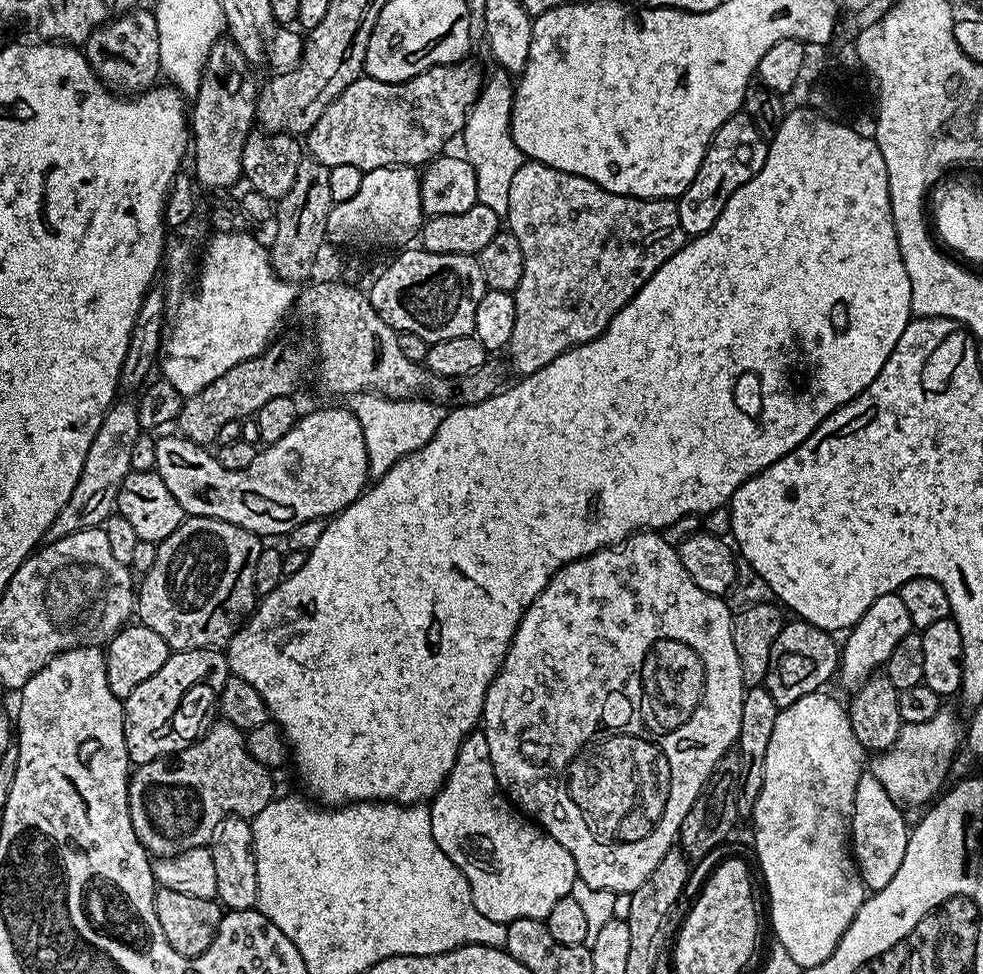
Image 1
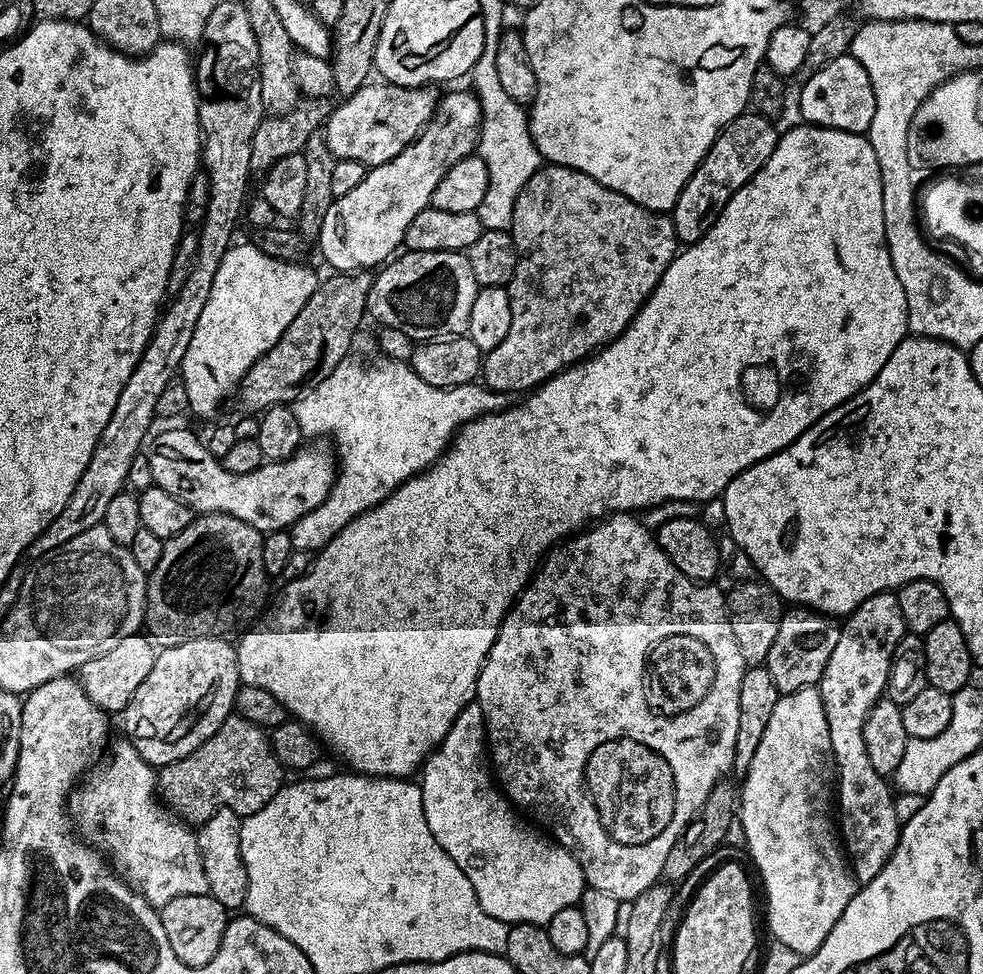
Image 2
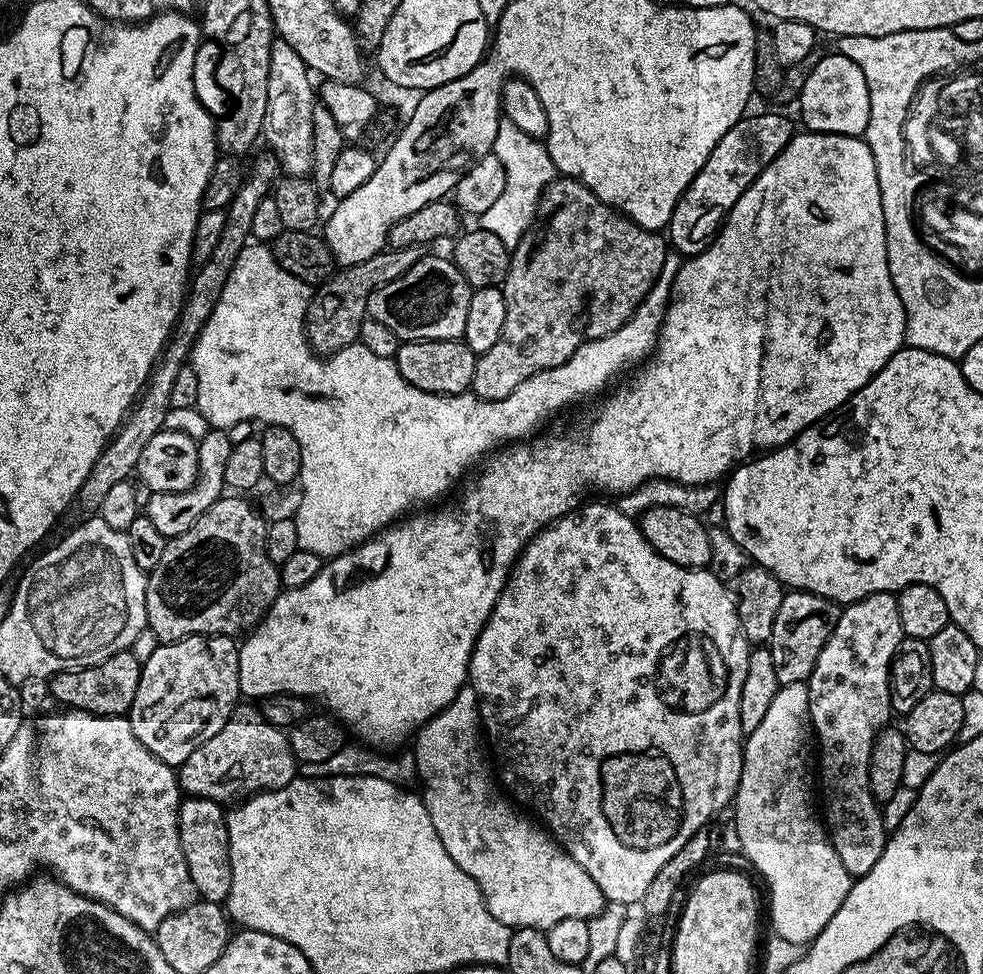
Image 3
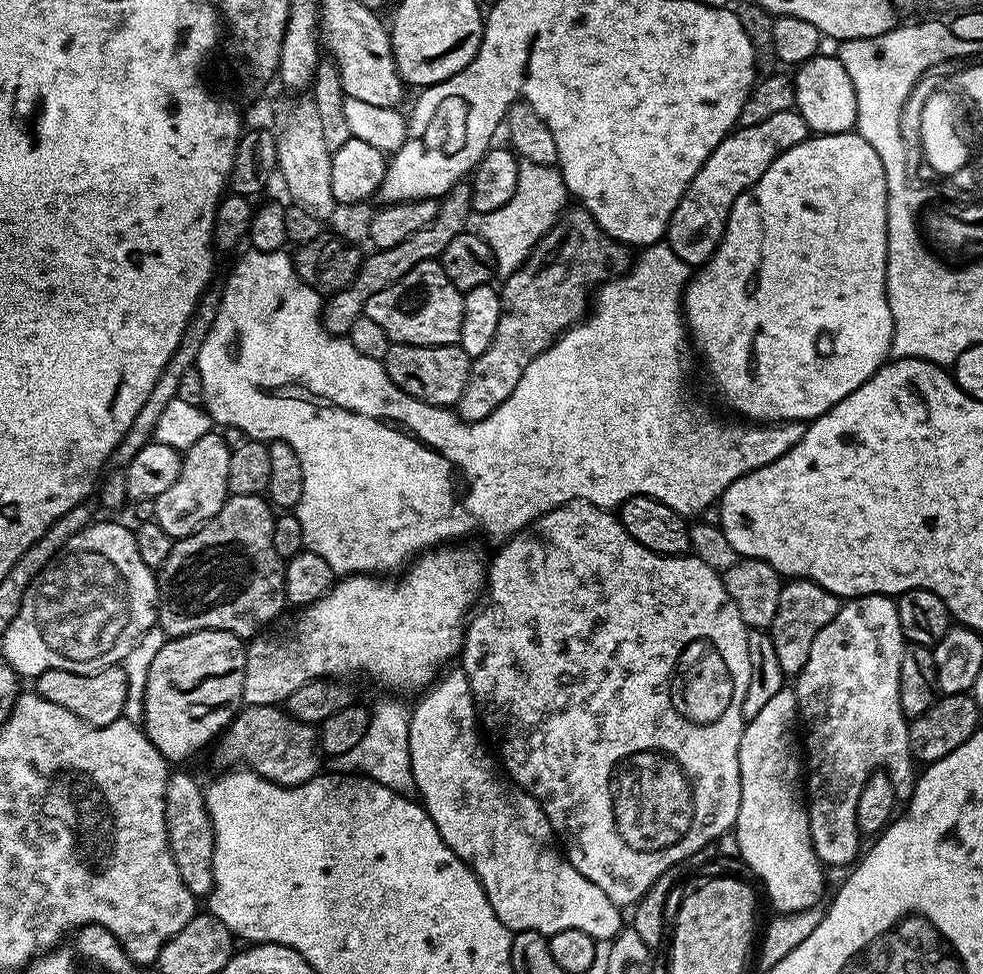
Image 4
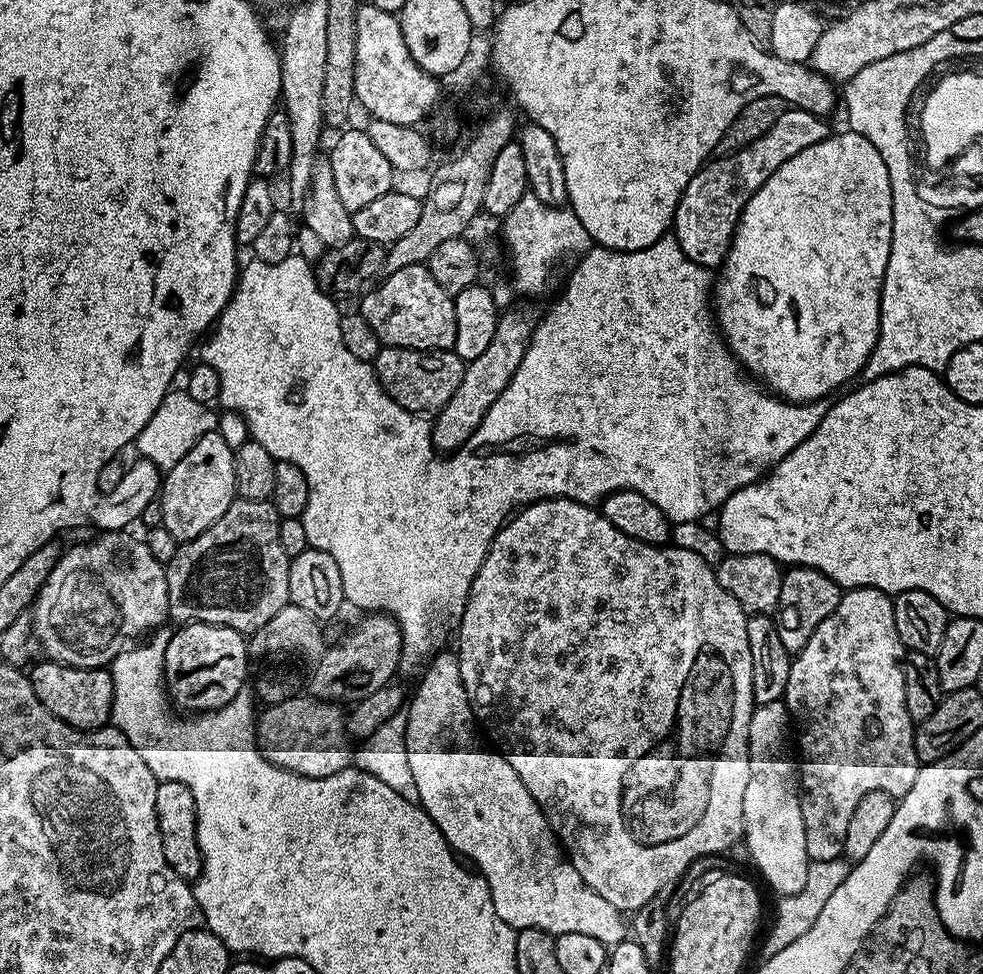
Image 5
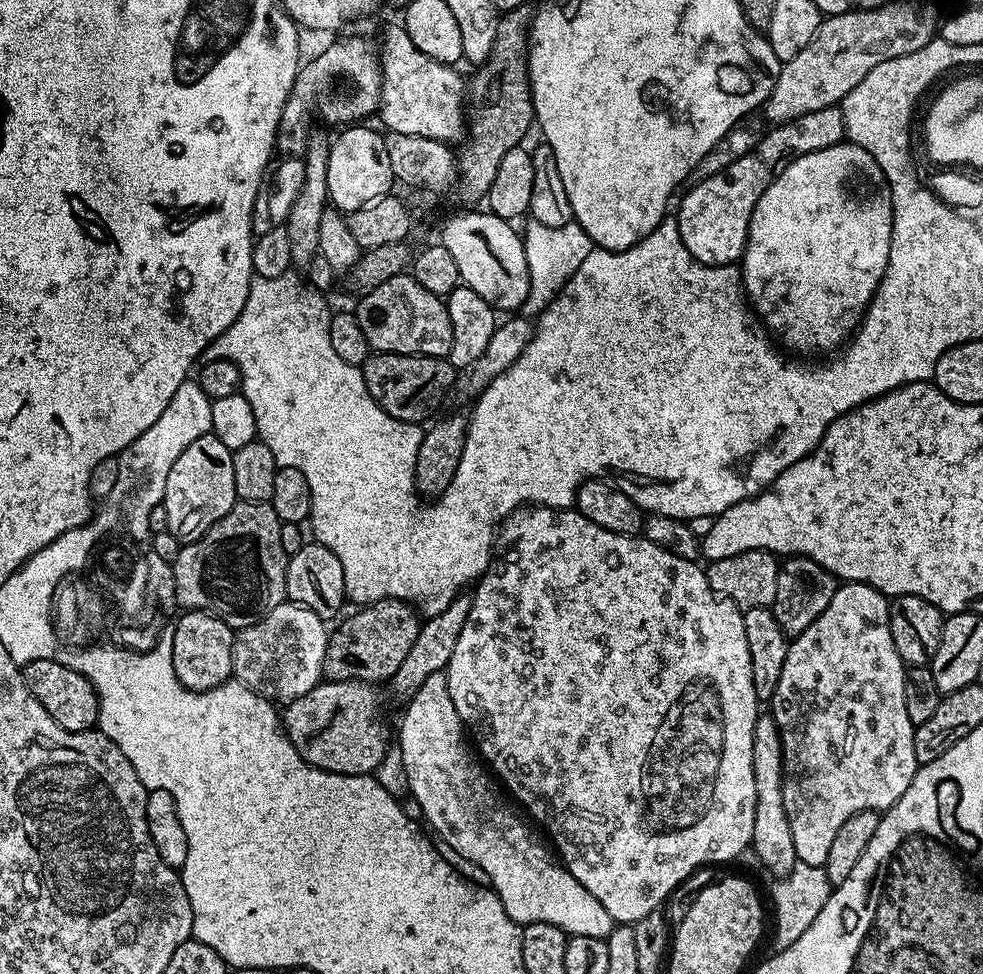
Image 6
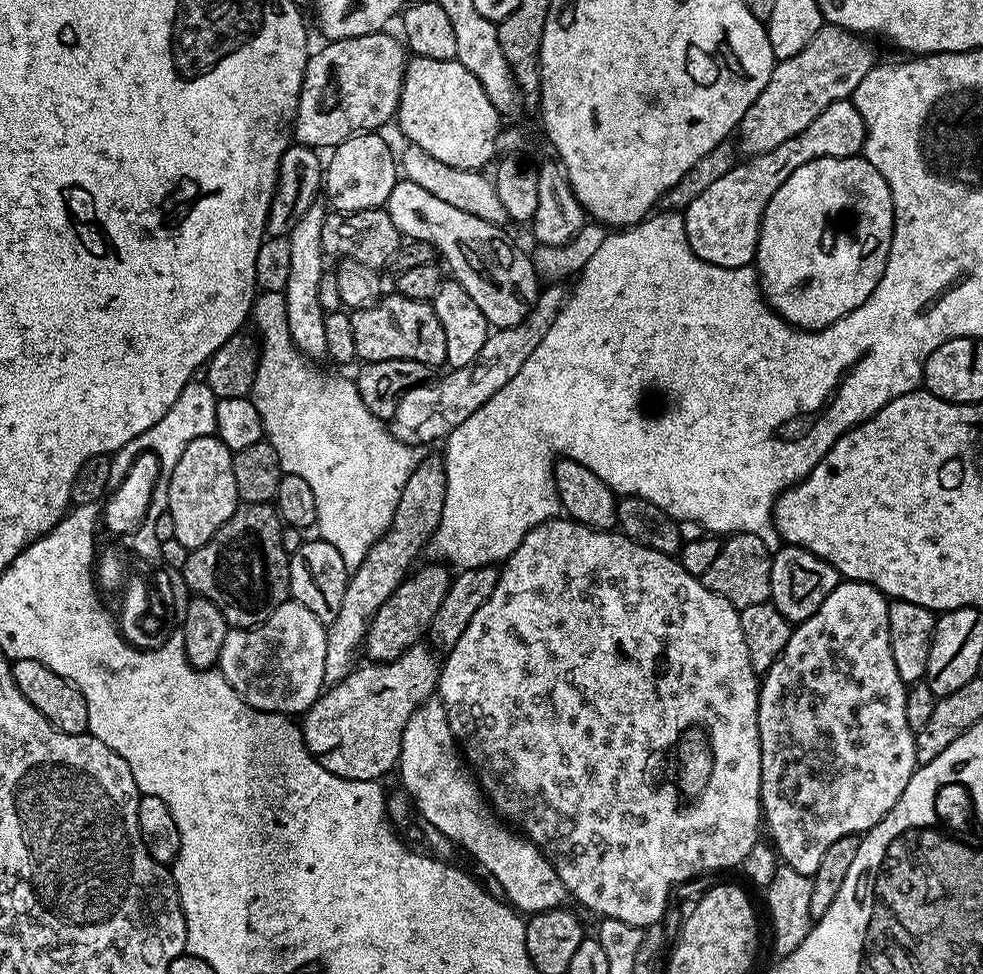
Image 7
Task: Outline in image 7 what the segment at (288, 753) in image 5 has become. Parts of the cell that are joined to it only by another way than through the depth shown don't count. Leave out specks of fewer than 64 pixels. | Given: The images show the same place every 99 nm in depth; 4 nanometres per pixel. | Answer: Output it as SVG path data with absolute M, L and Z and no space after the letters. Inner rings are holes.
M421 642L410 646L393 660L361 663L353 668L349 676L325 687L302 716L304 741L313 758L330 770L330 774L338 774L338 778L380 780L391 768L393 771L400 763L402 734L406 730L406 722L410 722L410 714L414 714L420 704L433 699L437 691L442 664L435 655L437 653L427 643Z

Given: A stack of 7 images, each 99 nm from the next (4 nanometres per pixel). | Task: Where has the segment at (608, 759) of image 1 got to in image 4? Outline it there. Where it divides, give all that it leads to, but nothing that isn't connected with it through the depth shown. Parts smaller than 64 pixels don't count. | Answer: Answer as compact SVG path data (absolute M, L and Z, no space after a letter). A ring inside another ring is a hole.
M636 752L621 760L612 781L612 809L616 819L618 834L634 850L639 852L657 852L660 848L669 848L678 838L686 834L692 825L692 783L680 769L678 761L662 752Z

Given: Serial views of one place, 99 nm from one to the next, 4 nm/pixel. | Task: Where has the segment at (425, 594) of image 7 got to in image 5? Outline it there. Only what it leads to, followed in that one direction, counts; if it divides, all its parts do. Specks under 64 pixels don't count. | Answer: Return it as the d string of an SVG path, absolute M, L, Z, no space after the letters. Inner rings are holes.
M368 614L365 620L360 620L348 636L337 642L336 648L328 648L324 657L316 664L316 669L308 676L307 695L315 700L331 700L341 706L351 705L353 702L366 698L366 694L374 694L374 690L382 690L382 686L393 683L399 666L399 656L404 651L404 634L400 630L400 623L387 614Z

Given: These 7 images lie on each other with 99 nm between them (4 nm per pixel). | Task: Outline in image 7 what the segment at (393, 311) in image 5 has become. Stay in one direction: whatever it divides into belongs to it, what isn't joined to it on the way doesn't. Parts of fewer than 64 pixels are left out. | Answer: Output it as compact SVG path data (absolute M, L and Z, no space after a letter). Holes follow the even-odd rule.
M399 294L381 295L367 307L351 313L356 355L364 362L413 360L429 366L446 361L446 333L438 314L427 300L415 300Z

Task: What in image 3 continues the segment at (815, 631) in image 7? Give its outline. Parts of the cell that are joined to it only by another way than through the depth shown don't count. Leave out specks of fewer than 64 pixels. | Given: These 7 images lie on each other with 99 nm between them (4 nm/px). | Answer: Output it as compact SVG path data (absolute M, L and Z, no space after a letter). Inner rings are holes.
M879 592L849 604L841 611L838 622L826 642L822 646L822 654L818 654L818 662L814 662L814 670L807 678L808 713L812 719L815 747L820 747L820 768L818 764L818 784L824 787L824 808L822 804L822 820L826 825L829 840L832 841L838 858L842 858L842 866L853 876L865 876L874 870L874 862L882 858L882 850L890 835L884 829L884 816L881 805L877 804L870 790L868 767L870 766L870 750L876 741L876 735L889 727L894 713L890 706L890 686L888 675L894 654L898 650L904 631L898 618L898 602L891 592Z

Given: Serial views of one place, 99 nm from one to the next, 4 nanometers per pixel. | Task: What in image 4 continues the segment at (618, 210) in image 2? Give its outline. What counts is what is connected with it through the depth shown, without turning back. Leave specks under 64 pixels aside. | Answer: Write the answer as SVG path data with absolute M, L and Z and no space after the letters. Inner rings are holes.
M572 206L563 211L559 220L533 246L524 264L517 268L516 272L509 274L503 281L504 288L499 289L498 330L494 330L494 342L486 346L486 354L473 359L466 390L462 390L462 398L454 406L460 419L467 424L473 424L486 418L498 406L502 406L502 402L506 402L506 398L514 394L514 386L518 386L518 378L526 374L526 366L530 366L530 362L534 362L534 358L545 352L562 333L583 321L590 308L590 290L612 279L613 276L627 272L632 267L634 256L633 253L628 252L631 252L629 245L611 240L600 229L598 222L594 222L594 218L586 209Z

